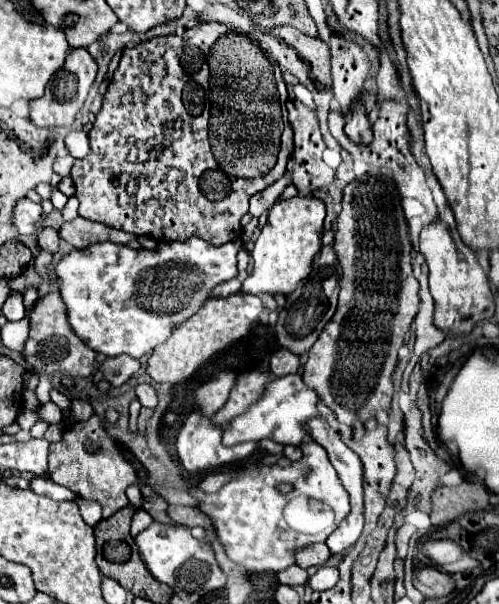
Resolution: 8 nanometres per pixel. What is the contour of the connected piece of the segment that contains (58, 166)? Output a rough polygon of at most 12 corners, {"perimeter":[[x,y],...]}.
{"perimeter":[[59,157],[53,170],[61,177],[70,176],[75,158]]}

